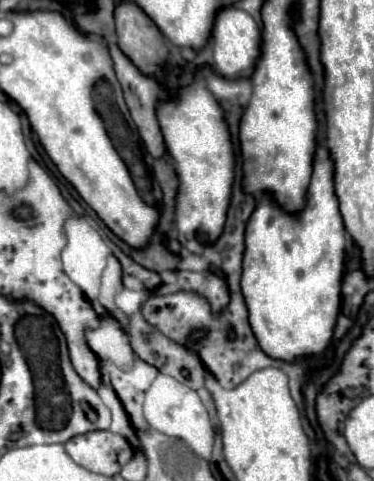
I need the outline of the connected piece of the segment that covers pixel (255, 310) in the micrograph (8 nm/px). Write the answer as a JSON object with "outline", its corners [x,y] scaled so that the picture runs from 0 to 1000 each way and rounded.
{"outline":[[[850,306],[818,430],[791,447],[770,447],[706,405],[658,472],[642,593],[668,651],[668,680],[711,738],[786,755],[797,742],[872,730],[909,642],[920,509],[925,476],[893,410],[882,322],[866,306]]]}

